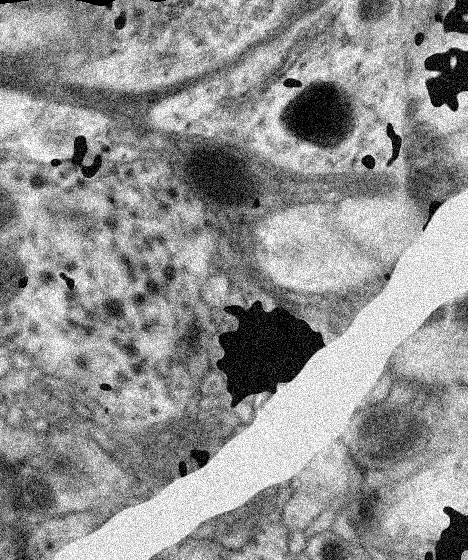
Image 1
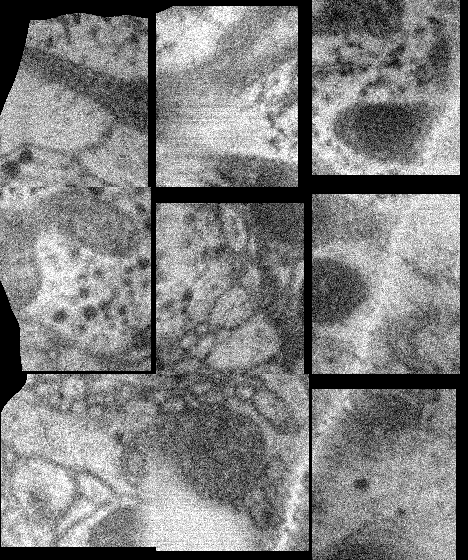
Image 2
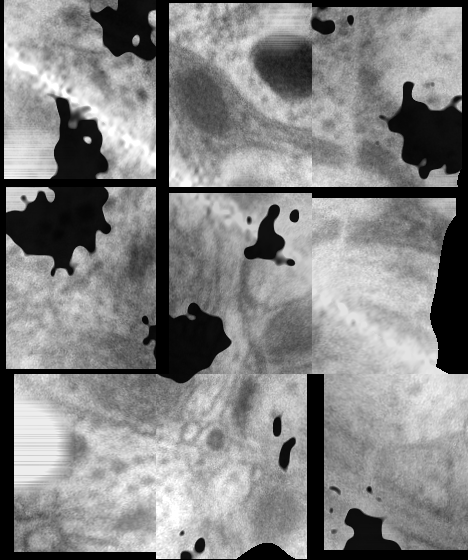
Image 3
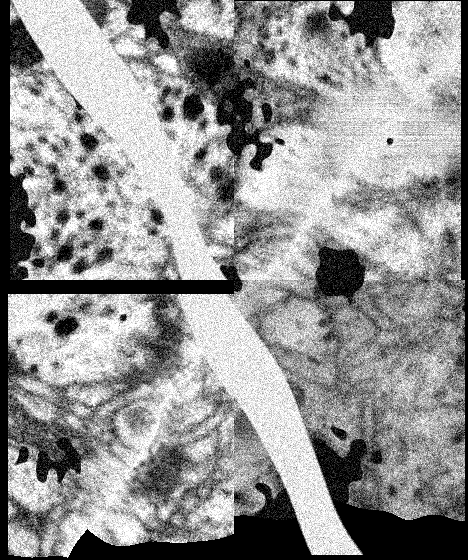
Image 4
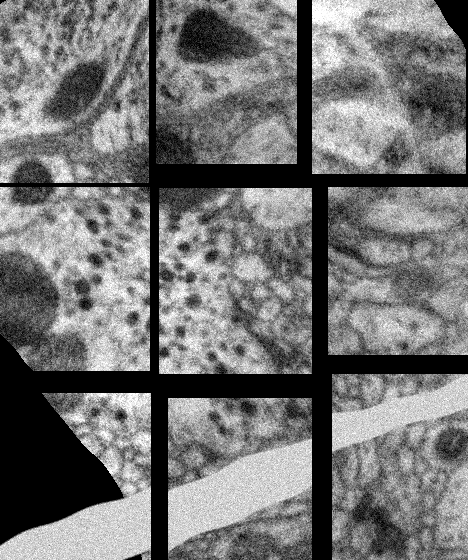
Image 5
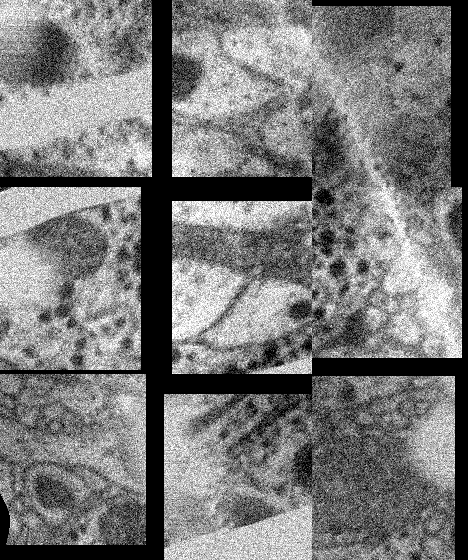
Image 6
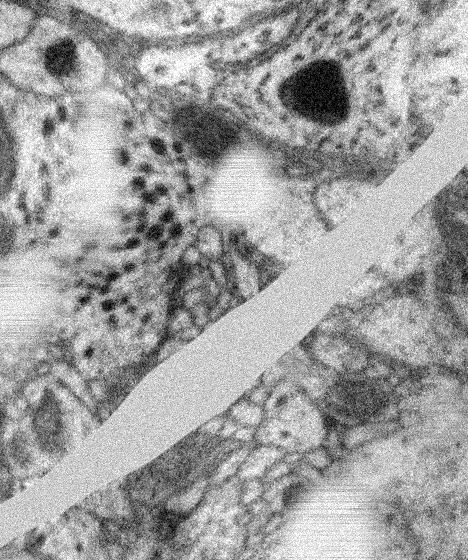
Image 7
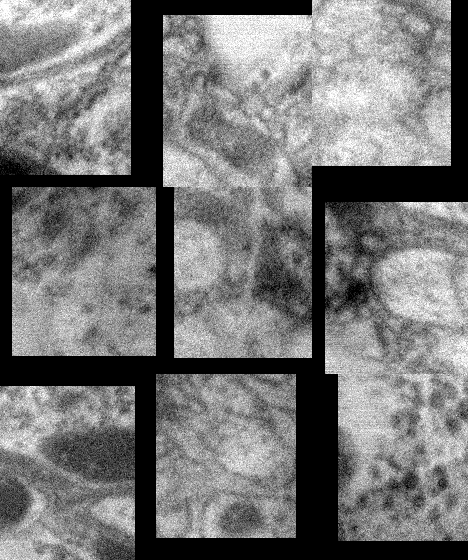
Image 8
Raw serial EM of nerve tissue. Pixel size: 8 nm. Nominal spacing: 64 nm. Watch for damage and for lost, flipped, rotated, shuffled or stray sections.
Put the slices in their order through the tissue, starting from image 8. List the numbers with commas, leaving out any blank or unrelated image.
8, 4, 5, 7, 1, 3, 6, 2

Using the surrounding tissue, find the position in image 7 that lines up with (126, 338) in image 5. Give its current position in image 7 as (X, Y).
(56, 263)

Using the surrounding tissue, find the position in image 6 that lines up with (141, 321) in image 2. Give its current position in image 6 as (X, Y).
(112, 343)

